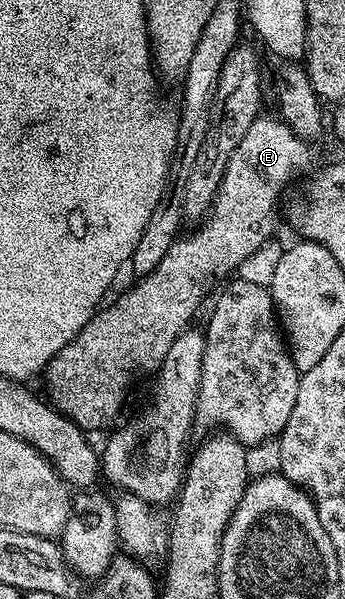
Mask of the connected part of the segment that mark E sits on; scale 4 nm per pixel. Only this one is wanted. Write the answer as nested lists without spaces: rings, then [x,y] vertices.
[[[262,113],[257,116],[257,120],[251,125],[251,129],[247,129],[247,133],[243,137],[243,141],[239,141],[239,145],[235,145],[235,149],[231,153],[231,161],[227,161],[227,169],[223,173],[223,181],[217,190],[217,196],[213,202],[213,207],[209,210],[208,215],[200,220],[199,225],[193,232],[182,234],[173,242],[171,249],[167,249],[167,253],[163,256],[163,261],[159,261],[159,265],[155,265],[155,269],[151,269],[151,273],[140,276],[136,280],[137,284],[130,289],[126,295],[121,295],[114,301],[113,307],[108,305],[102,306],[96,315],[92,315],[87,321],[87,325],[83,325],[83,329],[71,342],[49,362],[49,366],[43,372],[43,380],[45,379],[45,387],[49,390],[47,395],[48,402],[52,404],[58,411],[71,419],[75,425],[86,433],[97,431],[100,427],[105,427],[117,414],[121,411],[121,406],[125,403],[125,398],[129,395],[129,386],[133,383],[137,371],[149,370],[150,373],[156,372],[160,368],[161,363],[167,357],[167,349],[171,349],[171,345],[175,345],[175,337],[179,337],[192,323],[193,314],[197,311],[197,306],[201,303],[201,298],[205,295],[205,282],[208,279],[217,279],[220,275],[225,275],[228,271],[236,272],[240,268],[241,263],[247,257],[251,257],[251,253],[255,253],[255,249],[262,247],[264,243],[270,242],[274,238],[273,235],[277,231],[277,202],[281,199],[281,194],[285,191],[285,186],[296,177],[300,171],[305,171],[313,163],[313,151],[308,142],[300,139],[292,128],[288,127],[279,117],[271,116],[268,113]]]

